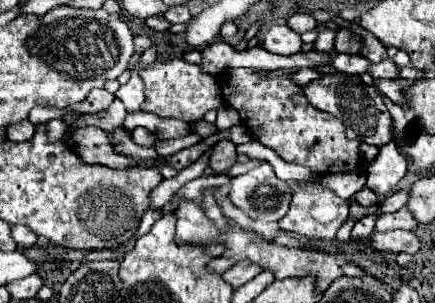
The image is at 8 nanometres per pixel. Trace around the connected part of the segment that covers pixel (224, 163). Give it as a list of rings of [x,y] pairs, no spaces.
[[[222,139],[218,141],[214,147],[212,147],[212,153],[210,153],[210,167],[214,169],[216,175],[224,173],[226,169],[230,169],[234,163],[236,163],[236,145],[228,139]]]

